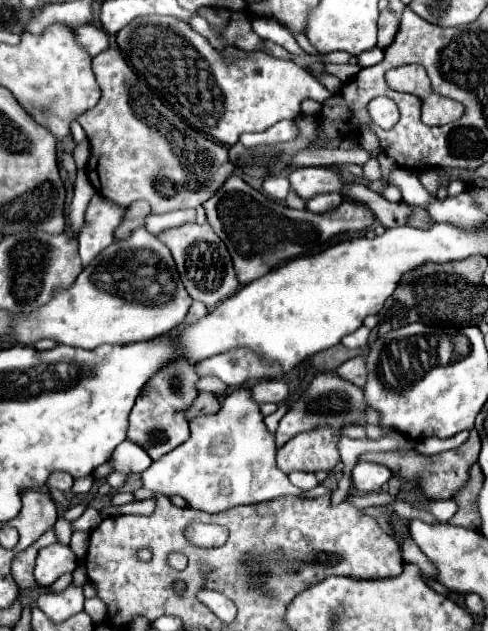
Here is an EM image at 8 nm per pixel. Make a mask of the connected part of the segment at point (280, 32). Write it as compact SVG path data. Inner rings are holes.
M253 19L253 29L261 39L269 39L281 47L285 47L289 53L297 53L297 55L305 55L305 51L297 45L297 41L293 39L291 31L287 27L283 27L279 21L275 19Z

